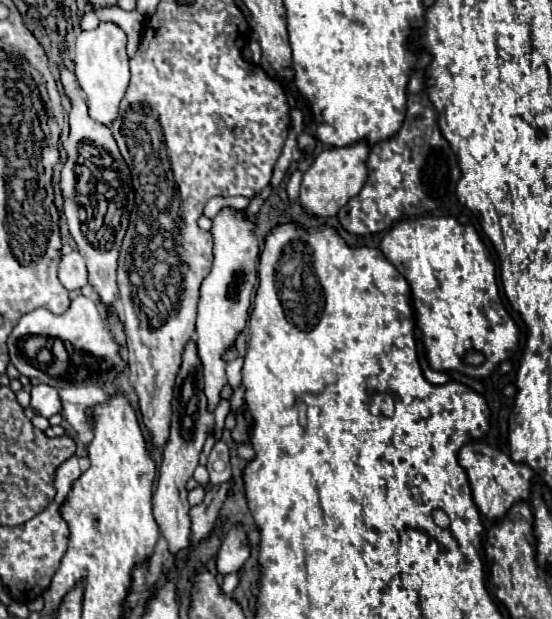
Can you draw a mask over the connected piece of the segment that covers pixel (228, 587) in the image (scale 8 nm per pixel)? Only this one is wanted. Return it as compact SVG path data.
M239 570L239 572L231 572L231 574L227 574L225 578L223 578L223 592L225 594L231 594L237 586L239 586L239 582L241 582L241 574L243 574L243 570Z

